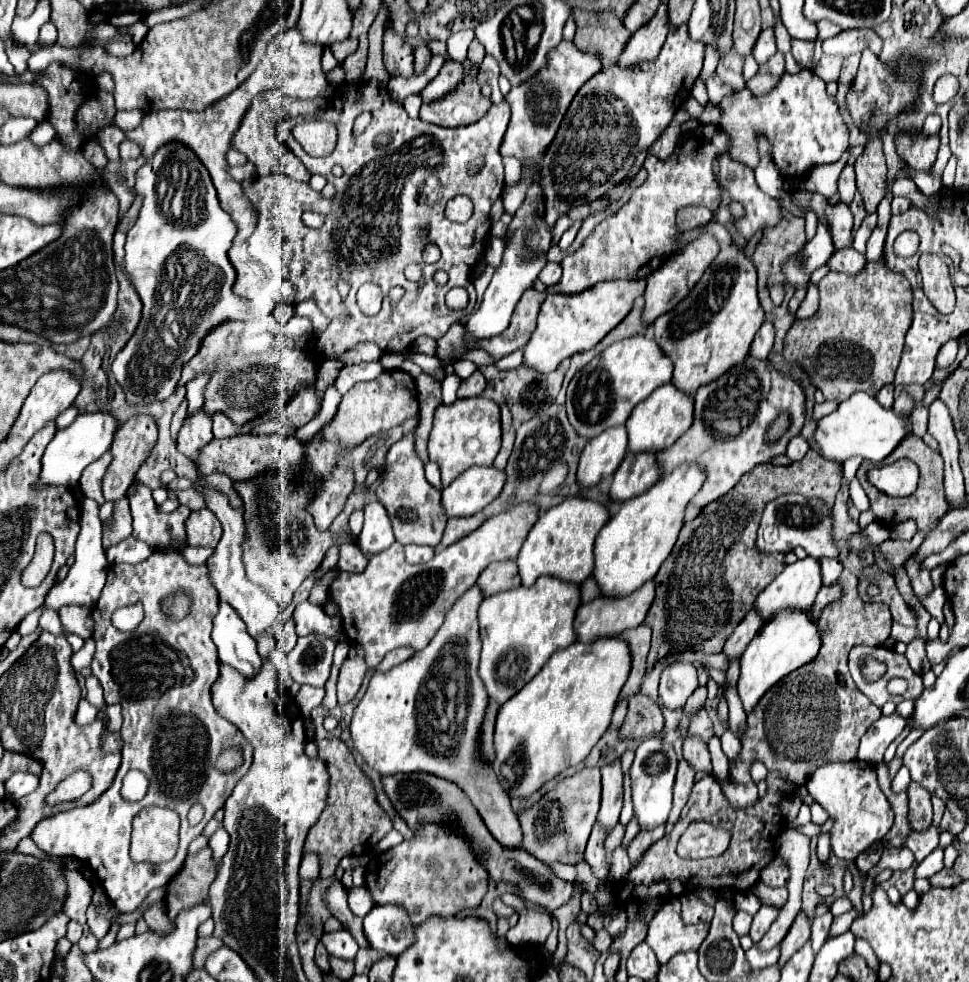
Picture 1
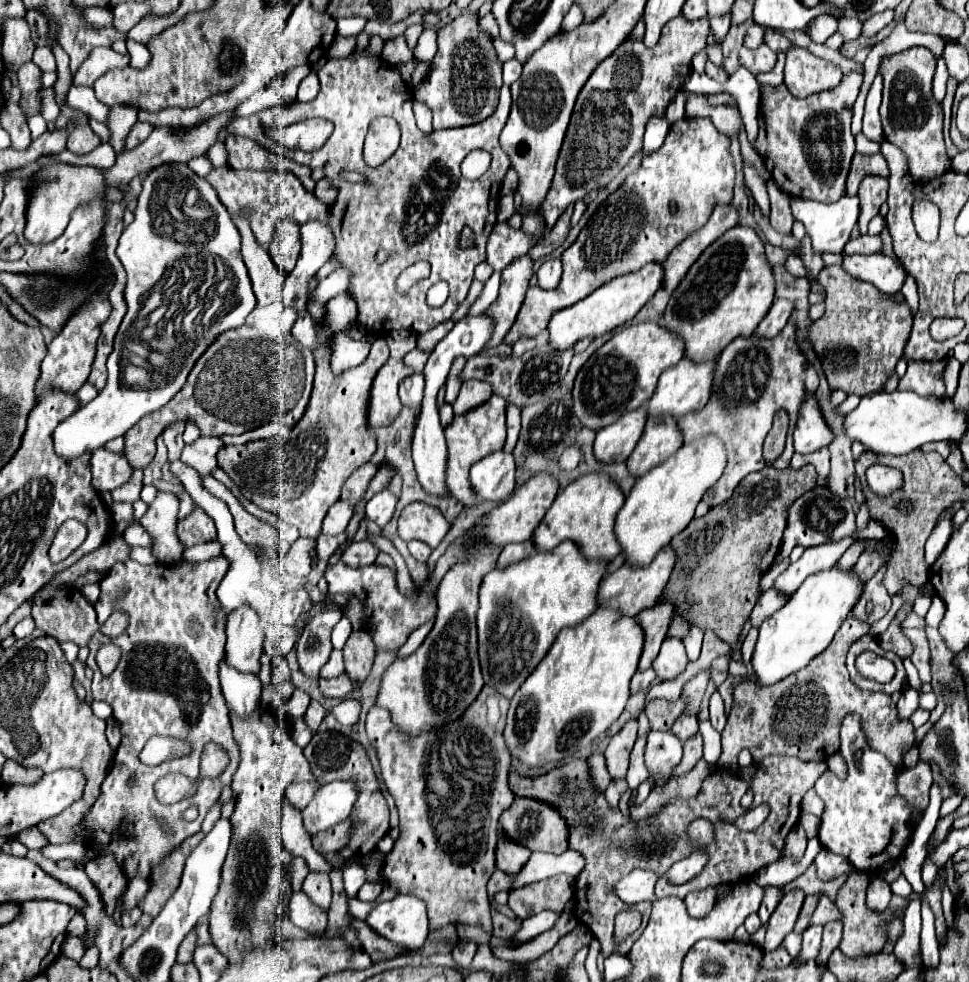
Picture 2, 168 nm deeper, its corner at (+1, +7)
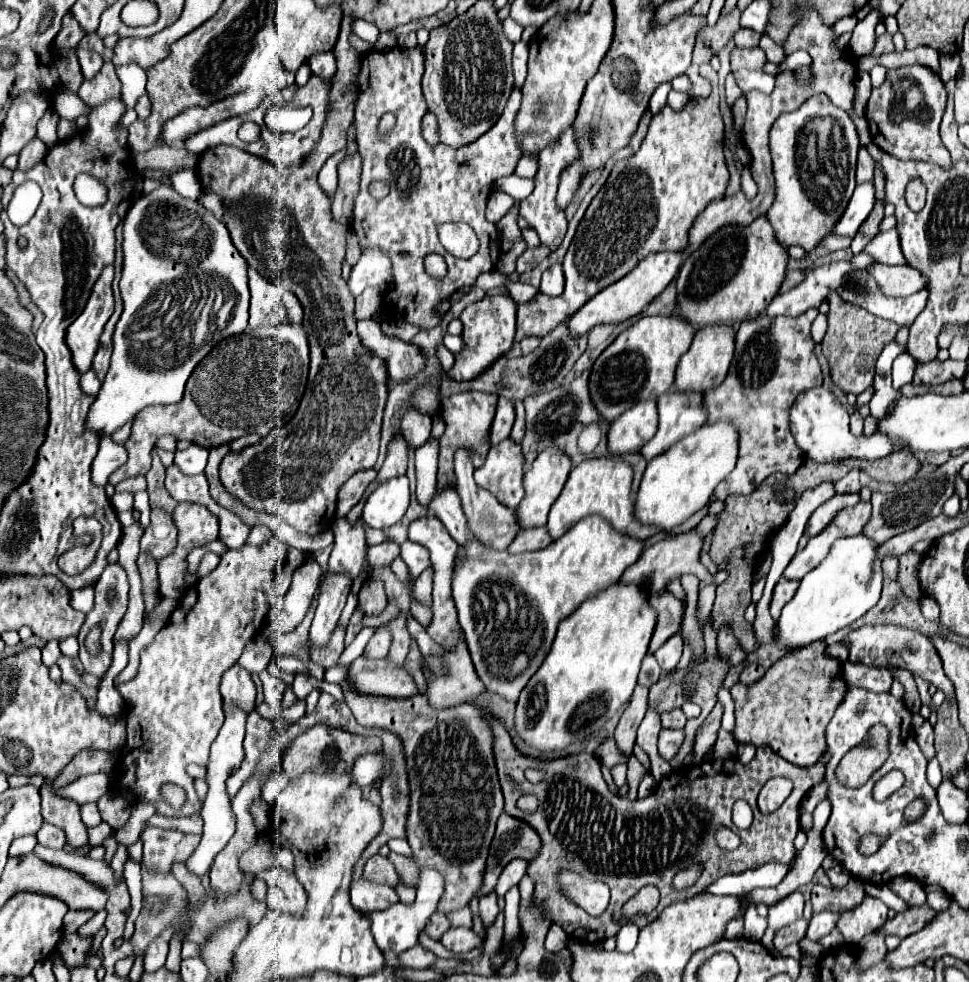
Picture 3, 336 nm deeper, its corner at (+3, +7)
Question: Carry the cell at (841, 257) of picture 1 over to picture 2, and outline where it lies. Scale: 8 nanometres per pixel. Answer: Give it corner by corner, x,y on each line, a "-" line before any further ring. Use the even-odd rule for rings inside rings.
874,253
874,255
846,255
842,263
844,271
848,271
852,277
872,283
876,289
880,289
886,295
900,293
906,271
902,265
896,263
890,255

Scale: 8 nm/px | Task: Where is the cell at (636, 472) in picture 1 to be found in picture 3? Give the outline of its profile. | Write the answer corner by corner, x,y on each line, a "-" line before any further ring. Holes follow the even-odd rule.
670,389
658,399
658,431
640,449
640,455
650,461
686,435
700,429
704,421
706,415
702,409
702,395
676,395
676,391

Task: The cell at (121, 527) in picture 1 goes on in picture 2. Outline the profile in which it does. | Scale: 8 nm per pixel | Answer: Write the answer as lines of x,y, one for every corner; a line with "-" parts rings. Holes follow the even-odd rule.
136,469
130,477
128,483
124,483
122,487
114,489
112,491
112,497
114,501
128,501
128,503
134,503
136,499
140,499
140,489
142,489
142,471

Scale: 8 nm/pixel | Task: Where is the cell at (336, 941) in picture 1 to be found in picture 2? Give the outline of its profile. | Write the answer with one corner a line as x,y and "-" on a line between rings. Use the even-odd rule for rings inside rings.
302,891
290,895
288,919
312,935
322,935
326,931
326,911
314,905

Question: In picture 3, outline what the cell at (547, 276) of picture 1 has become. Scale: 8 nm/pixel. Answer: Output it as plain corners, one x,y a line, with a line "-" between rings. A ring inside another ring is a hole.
552,265
550,269
546,269
542,273
542,281
540,281
540,291
544,295
556,297
564,291
564,273
562,273
562,265

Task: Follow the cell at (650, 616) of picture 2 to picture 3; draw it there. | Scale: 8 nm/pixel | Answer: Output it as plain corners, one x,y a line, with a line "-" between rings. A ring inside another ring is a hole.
670,591
650,597
650,607
658,613
654,635
648,647
648,653
654,653
666,639
670,639
680,629
682,621
682,601
678,601

